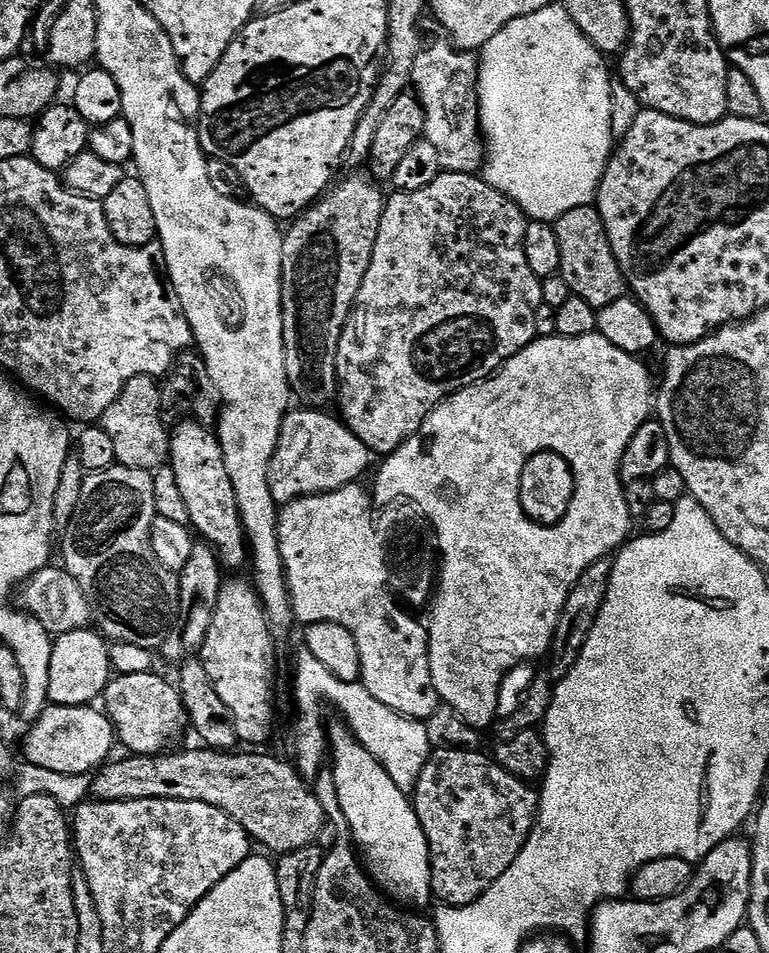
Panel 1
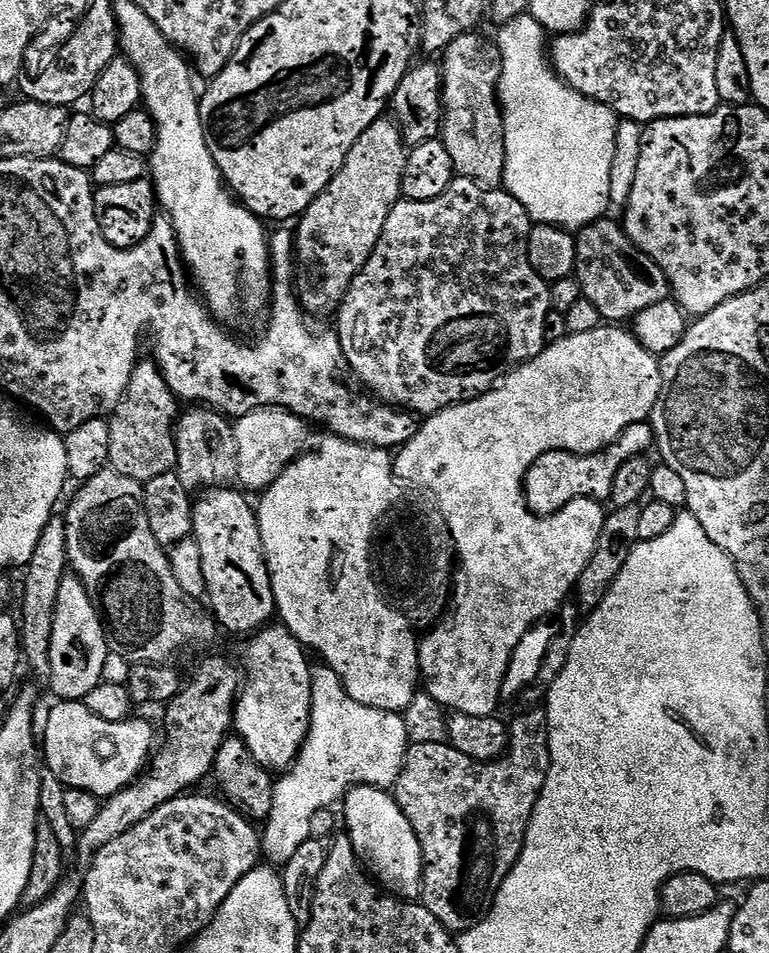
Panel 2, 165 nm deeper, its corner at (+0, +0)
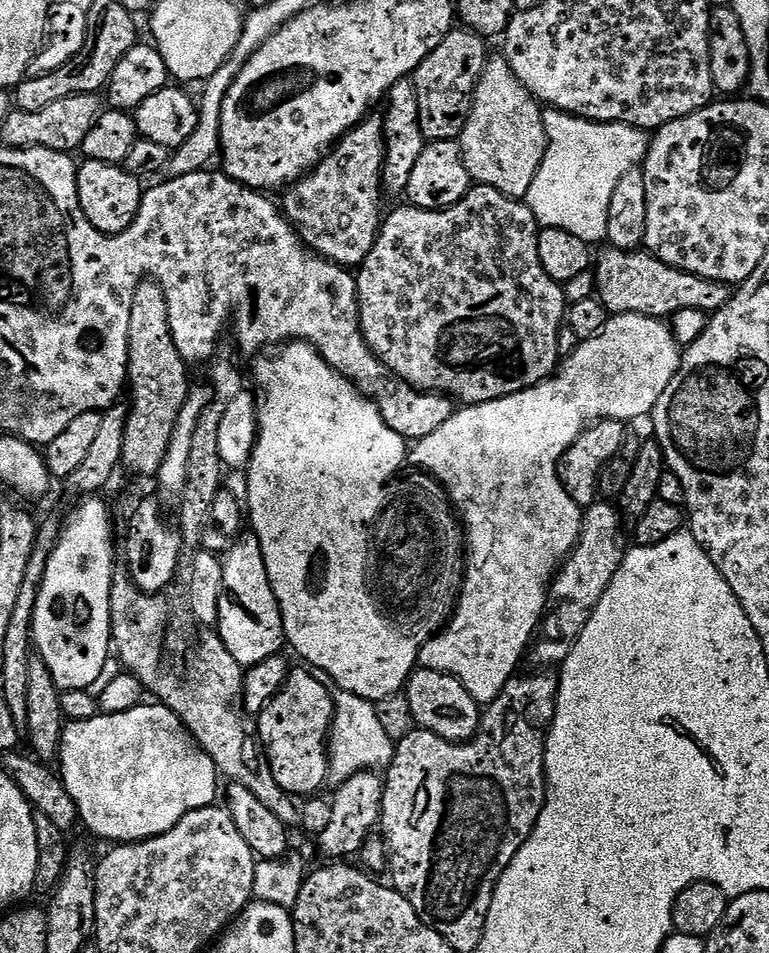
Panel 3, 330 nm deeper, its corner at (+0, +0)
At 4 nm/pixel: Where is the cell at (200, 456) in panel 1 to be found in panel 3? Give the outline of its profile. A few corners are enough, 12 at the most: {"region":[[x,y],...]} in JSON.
{"region":[[254,534],[220,565],[218,635],[247,670],[285,647]]}

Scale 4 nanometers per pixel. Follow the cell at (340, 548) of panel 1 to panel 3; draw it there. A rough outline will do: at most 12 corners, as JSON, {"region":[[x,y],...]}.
{"region":[[310,344],[248,462],[287,643],[397,695],[464,587],[409,445]]}

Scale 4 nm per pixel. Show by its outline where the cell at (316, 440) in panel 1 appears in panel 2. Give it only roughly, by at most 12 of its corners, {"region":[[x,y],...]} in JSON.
{"region":[[287,408],[235,421],[241,489],[263,493],[309,451]]}

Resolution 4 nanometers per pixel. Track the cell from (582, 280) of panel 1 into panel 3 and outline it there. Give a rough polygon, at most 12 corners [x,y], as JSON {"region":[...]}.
{"region":[[611,246],[594,260],[612,316],[711,314],[729,285],[647,250]]}

